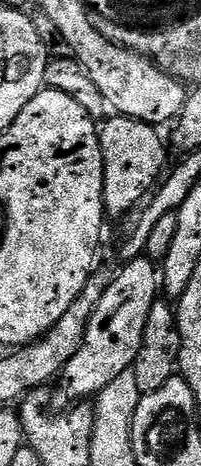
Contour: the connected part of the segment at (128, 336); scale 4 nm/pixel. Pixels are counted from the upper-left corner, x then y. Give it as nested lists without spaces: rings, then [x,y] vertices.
[[[144,255],[132,261],[124,261],[121,268],[123,270],[119,274],[116,272],[112,276],[109,287],[105,287],[97,307],[91,313],[89,327],[85,331],[85,339],[77,355],[73,355],[73,359],[69,359],[69,363],[65,363],[63,368],[61,374],[63,393],[71,403],[98,397],[101,391],[105,391],[105,387],[109,387],[109,383],[113,383],[113,379],[117,379],[117,375],[134,366],[137,351],[141,351],[141,339],[145,339],[145,322],[149,320],[149,311],[153,311],[153,303],[160,300],[161,269],[150,257]]]

